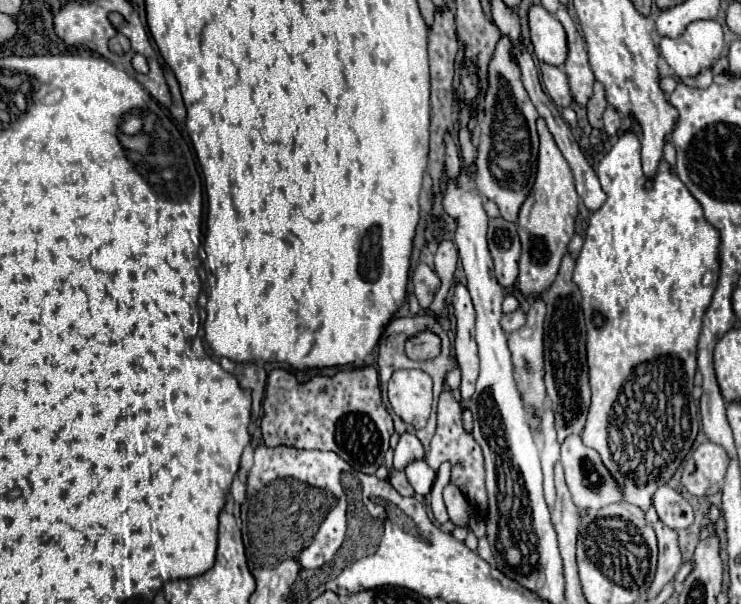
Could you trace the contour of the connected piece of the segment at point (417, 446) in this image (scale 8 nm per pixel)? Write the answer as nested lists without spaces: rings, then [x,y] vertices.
[[[404,432],[400,436],[398,446],[394,448],[394,468],[396,470],[404,470],[408,462],[418,460],[418,458],[424,458],[424,446],[416,438],[416,434]]]

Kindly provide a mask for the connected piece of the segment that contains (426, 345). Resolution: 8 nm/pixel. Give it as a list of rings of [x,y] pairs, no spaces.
[[[422,332],[416,338],[410,338],[406,342],[406,354],[412,360],[428,360],[438,356],[440,352],[440,338],[432,332]]]

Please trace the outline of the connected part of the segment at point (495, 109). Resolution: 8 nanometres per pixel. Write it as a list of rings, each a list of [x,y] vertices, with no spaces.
[[[500,36],[488,64],[488,90],[482,102],[482,118],[474,132],[474,138],[478,138],[474,176],[480,194],[496,202],[502,218],[508,222],[516,222],[518,210],[536,178],[540,146],[536,118],[538,112],[520,80],[520,66],[512,58],[512,40],[508,40],[508,36]]]

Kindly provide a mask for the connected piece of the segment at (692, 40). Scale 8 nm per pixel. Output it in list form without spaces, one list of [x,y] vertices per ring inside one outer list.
[[[698,20],[686,28],[682,38],[662,38],[658,46],[680,78],[694,78],[720,58],[724,48],[722,26],[716,20]]]

